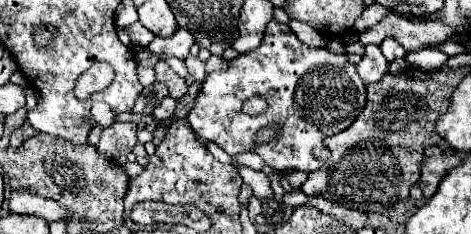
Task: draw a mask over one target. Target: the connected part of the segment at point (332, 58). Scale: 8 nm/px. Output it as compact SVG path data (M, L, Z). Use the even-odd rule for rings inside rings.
M273 19L257 49L227 61L223 71L209 73L205 77L197 103L187 115L187 121L199 137L217 143L231 157L237 153L255 151L267 167L277 171L311 173L331 155L323 139L345 131L363 107L365 85L347 55L307 47L287 25ZM253 95L263 95L269 103L267 111L257 117L249 117L241 111L243 101ZM275 121L283 125L279 137L267 145L255 145L255 133Z

